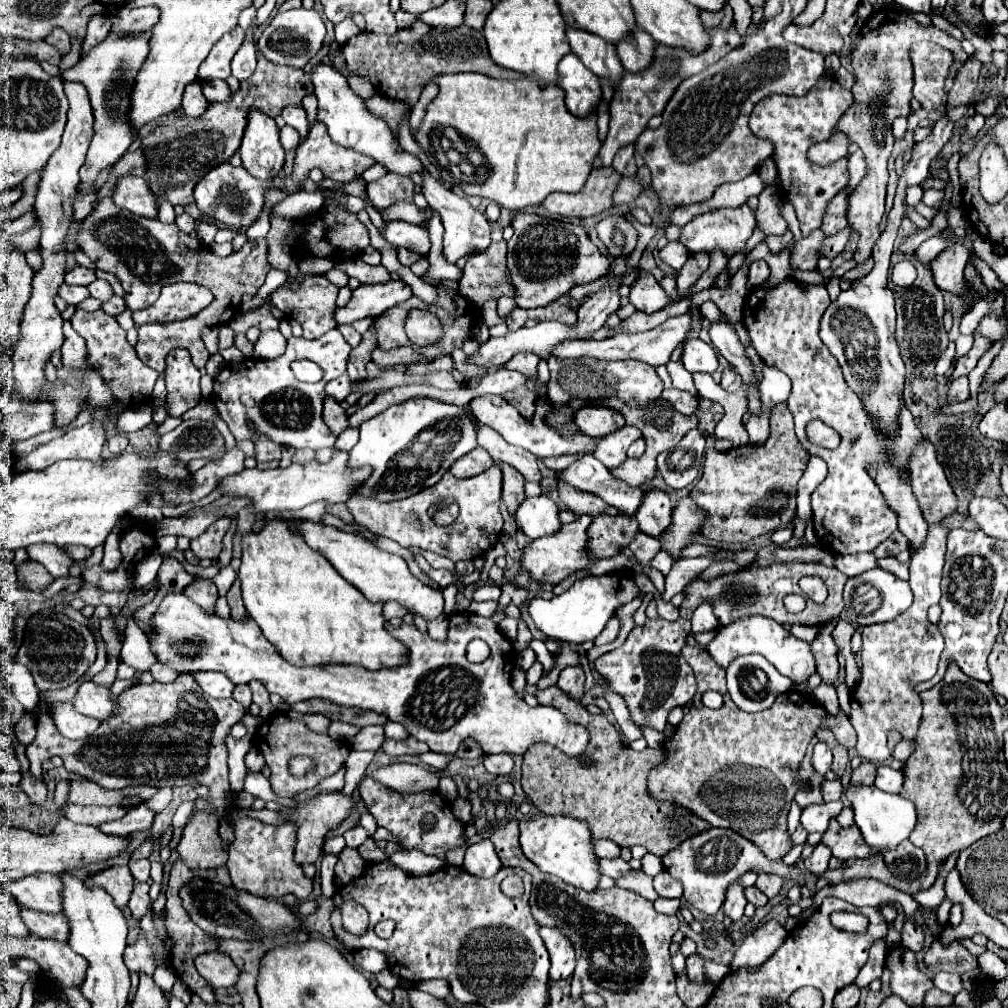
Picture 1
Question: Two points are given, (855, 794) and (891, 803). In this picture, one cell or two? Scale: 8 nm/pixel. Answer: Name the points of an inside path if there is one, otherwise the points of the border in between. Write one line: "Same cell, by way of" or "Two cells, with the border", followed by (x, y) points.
Same cell, by way of (873, 800)

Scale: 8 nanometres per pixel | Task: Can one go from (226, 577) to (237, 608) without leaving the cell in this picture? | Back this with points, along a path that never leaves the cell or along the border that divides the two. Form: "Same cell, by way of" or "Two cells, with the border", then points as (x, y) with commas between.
Two cells, with the border (226, 596), (227, 592), (229, 591), (235, 580), (238, 578)

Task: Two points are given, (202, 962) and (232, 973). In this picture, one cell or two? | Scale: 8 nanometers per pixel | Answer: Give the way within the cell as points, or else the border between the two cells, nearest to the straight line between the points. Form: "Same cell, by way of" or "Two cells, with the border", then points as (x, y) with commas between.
Same cell, by way of (217, 965)

